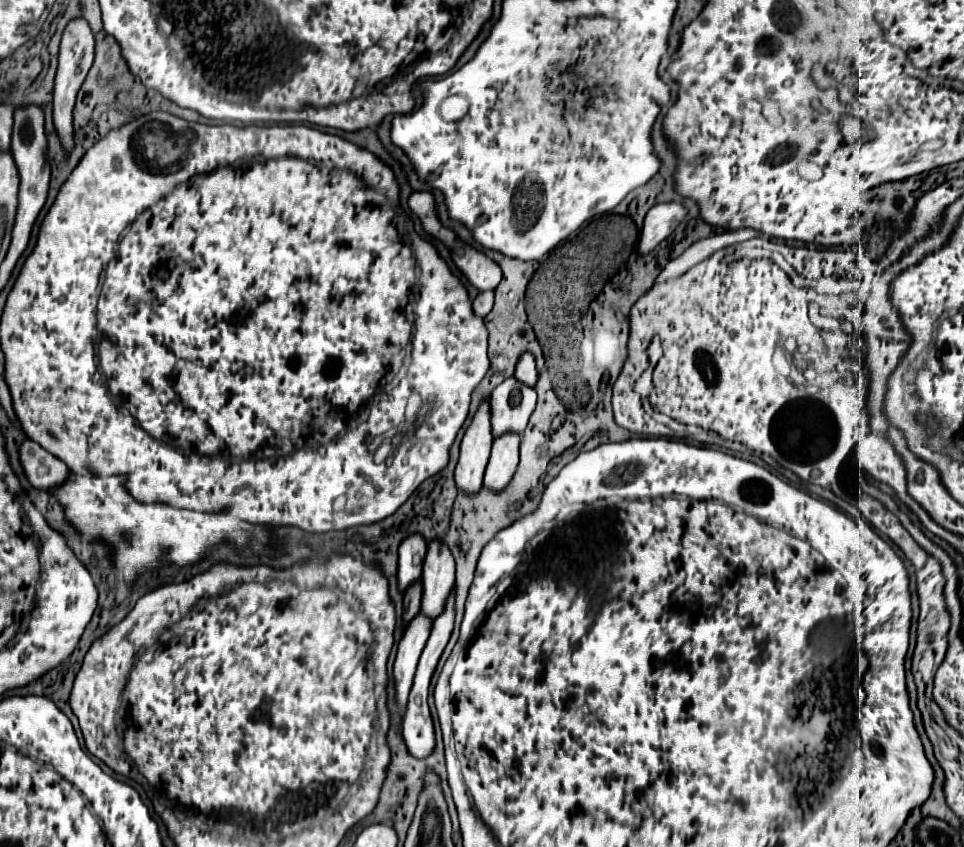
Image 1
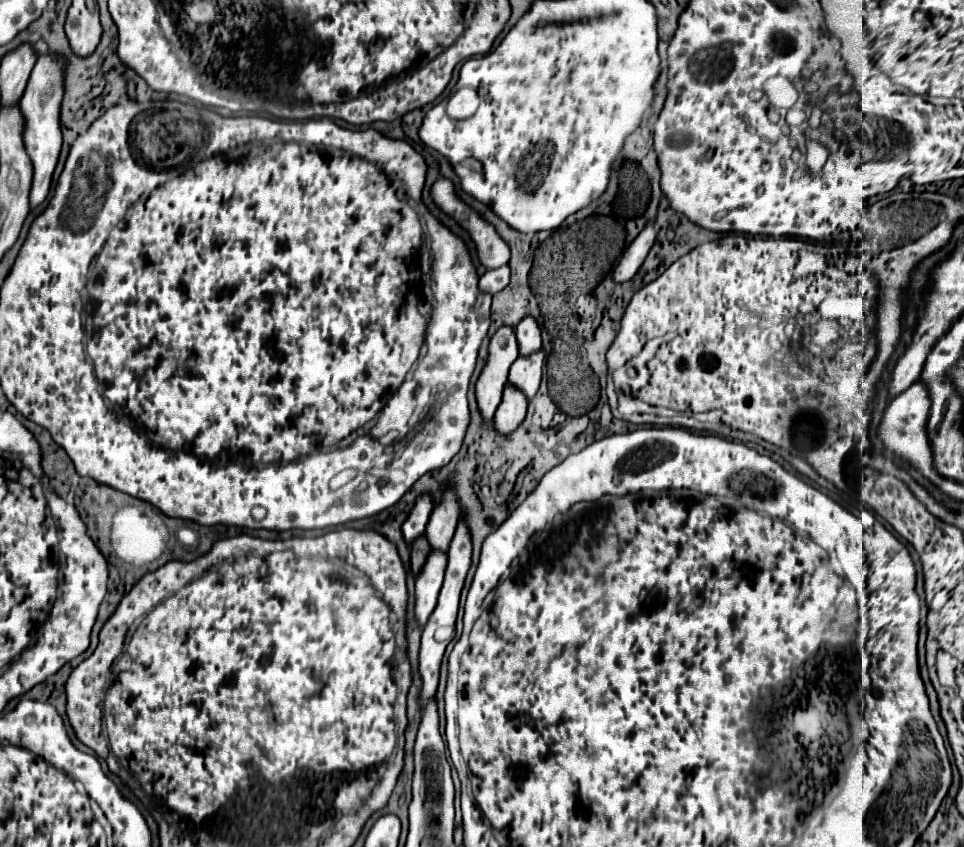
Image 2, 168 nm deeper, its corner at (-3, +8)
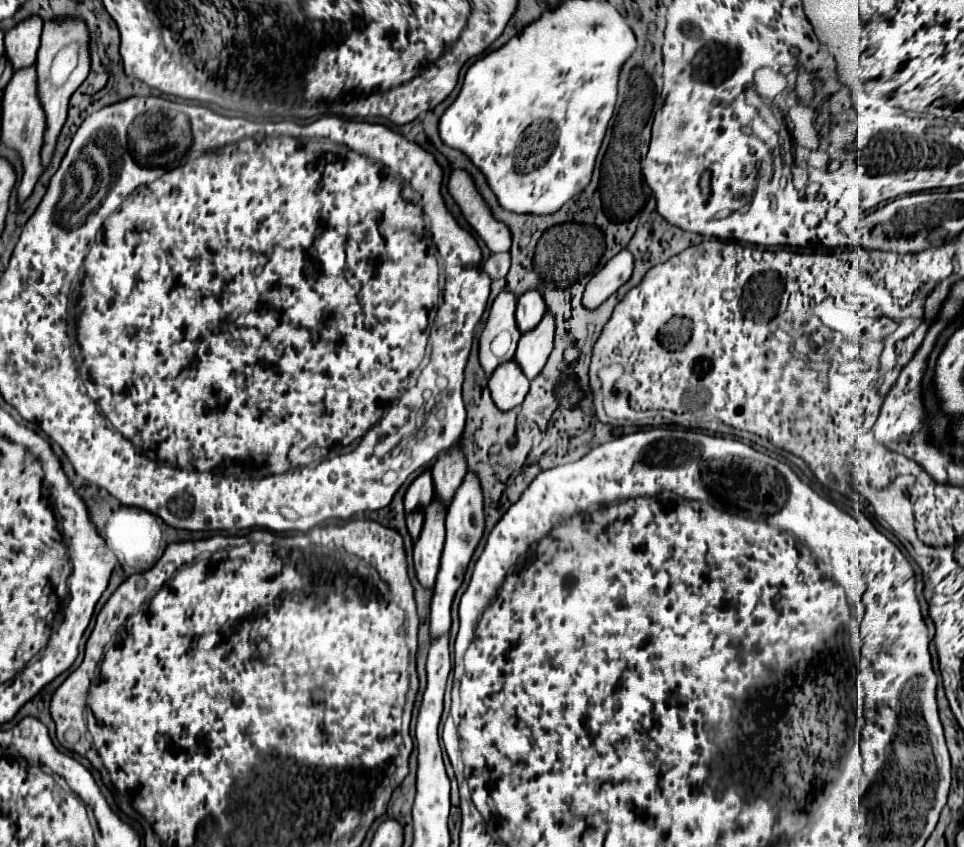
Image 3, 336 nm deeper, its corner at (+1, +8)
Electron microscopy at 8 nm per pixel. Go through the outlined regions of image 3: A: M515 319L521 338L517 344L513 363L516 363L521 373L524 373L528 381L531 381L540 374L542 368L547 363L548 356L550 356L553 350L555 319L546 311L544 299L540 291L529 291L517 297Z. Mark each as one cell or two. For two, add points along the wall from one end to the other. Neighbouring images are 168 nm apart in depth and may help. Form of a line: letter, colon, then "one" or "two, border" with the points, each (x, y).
A: two, border (547, 312), (534, 327), (521, 334)

